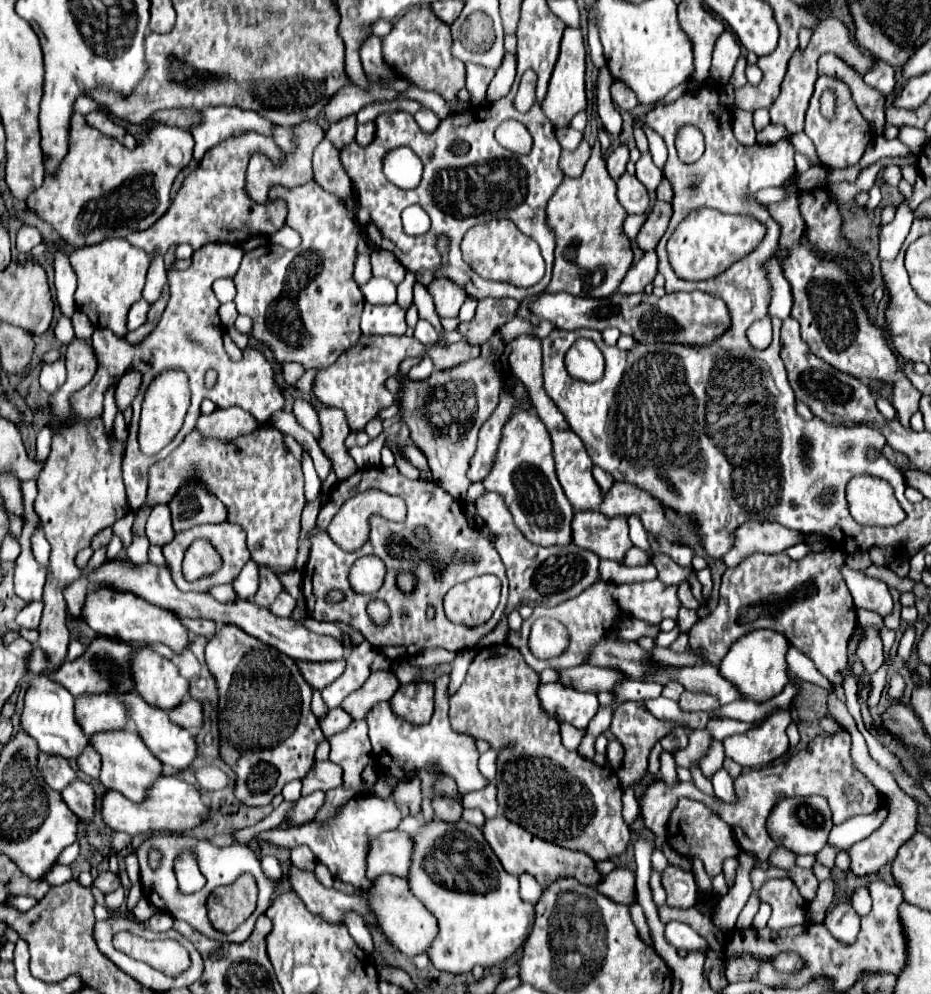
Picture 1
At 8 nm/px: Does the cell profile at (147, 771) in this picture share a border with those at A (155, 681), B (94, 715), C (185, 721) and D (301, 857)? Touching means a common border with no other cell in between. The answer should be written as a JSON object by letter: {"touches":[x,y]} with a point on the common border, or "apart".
{"A":"apart","B":{"touches":[110,730]},"C":"apart","D":"apart"}

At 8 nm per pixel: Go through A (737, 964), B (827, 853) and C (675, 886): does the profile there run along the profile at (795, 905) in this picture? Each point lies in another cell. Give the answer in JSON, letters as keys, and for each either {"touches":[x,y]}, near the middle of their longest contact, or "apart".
{"A":"apart","B":"apart","C":"apart"}

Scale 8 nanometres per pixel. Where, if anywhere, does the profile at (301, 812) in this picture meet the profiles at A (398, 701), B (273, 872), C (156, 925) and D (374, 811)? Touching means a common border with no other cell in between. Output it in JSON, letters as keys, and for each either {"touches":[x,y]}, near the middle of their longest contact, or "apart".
{"A":"apart","B":"apart","C":"apart","D":{"touches":[298,824]}}

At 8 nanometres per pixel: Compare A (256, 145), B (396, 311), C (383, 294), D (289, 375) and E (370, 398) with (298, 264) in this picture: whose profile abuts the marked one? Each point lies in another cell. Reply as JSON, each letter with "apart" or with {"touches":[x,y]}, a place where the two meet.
{"A":{"touches":[285,207]},"B":{"touches":[362,311]},"C":{"touches":[362,294]},"D":{"touches":[295,362]},"E":{"touches":[335,361]}}

